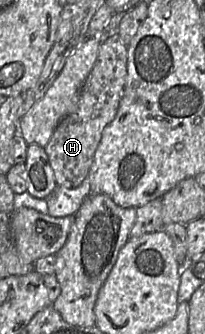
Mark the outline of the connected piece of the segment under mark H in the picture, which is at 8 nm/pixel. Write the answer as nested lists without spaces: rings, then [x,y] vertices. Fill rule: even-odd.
[[[117,34],[104,37],[96,62],[80,89],[74,111],[61,119],[44,147],[57,187],[77,188],[88,176],[103,130],[115,118],[124,95],[127,59],[128,47]]]

